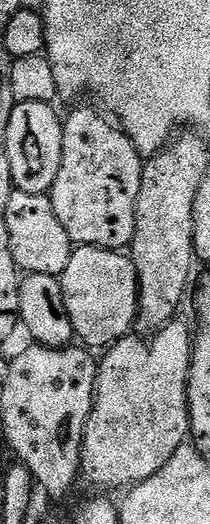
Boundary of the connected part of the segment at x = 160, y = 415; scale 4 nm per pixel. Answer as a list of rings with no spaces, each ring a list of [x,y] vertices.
[[[182,319],[170,321],[164,329],[152,332],[148,341],[142,341],[141,338],[135,337],[136,335],[128,335],[116,345],[111,346],[102,354],[101,360],[98,362],[99,374],[95,380],[95,399],[94,407],[91,409],[90,417],[86,423],[86,431],[83,436],[82,443],[82,463],[80,465],[80,480],[82,484],[87,484],[95,487],[97,491],[107,491],[103,489],[124,489],[134,487],[143,482],[147,478],[151,478],[157,473],[172,458],[172,455],[179,450],[189,437],[190,434],[190,421],[188,419],[188,383],[189,367],[191,366],[191,346],[193,344],[193,329],[189,324],[186,325]]]

